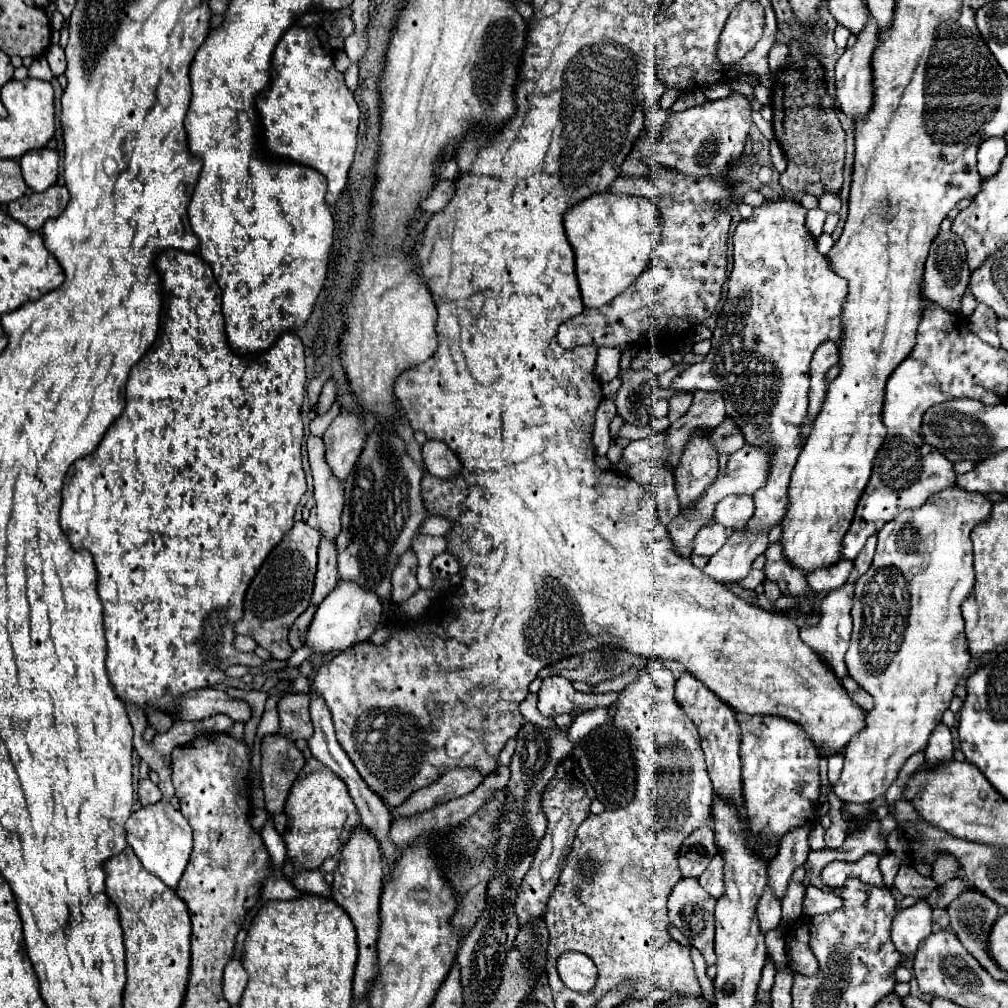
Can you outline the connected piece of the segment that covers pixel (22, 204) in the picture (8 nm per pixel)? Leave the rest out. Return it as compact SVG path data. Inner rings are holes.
M50 186L46 192L34 194L34 192L26 192L22 198L10 202L8 214L18 220L20 224L26 224L26 228L30 230L40 230L42 224L48 218L56 218L64 212L66 204L68 204L68 190L66 186Z

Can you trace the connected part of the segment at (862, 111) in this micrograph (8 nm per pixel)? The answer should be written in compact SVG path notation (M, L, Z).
M868 18L868 24L864 26L864 32L860 32L858 42L852 48L846 48L846 52L836 62L836 100L840 104L840 112L846 114L852 122L864 120L872 108L874 92L872 92L872 52L878 44L878 26L872 18Z

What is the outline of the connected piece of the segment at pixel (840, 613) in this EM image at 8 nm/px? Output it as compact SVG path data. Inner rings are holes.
M840 586L832 590L820 604L820 622L816 628L802 628L800 638L804 644L808 644L830 668L832 672L842 680L848 676L848 668L844 664L844 656L848 652L850 644L850 634L852 634L852 618L850 618L850 608L852 608L852 592L854 586Z

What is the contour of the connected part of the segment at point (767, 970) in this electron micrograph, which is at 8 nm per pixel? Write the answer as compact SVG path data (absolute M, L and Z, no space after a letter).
M768 960L764 966L764 972L762 972L762 980L758 984L758 1000L768 1002L768 1004L770 1004L770 990L774 986L774 974L776 974L776 968L774 968L772 960Z

